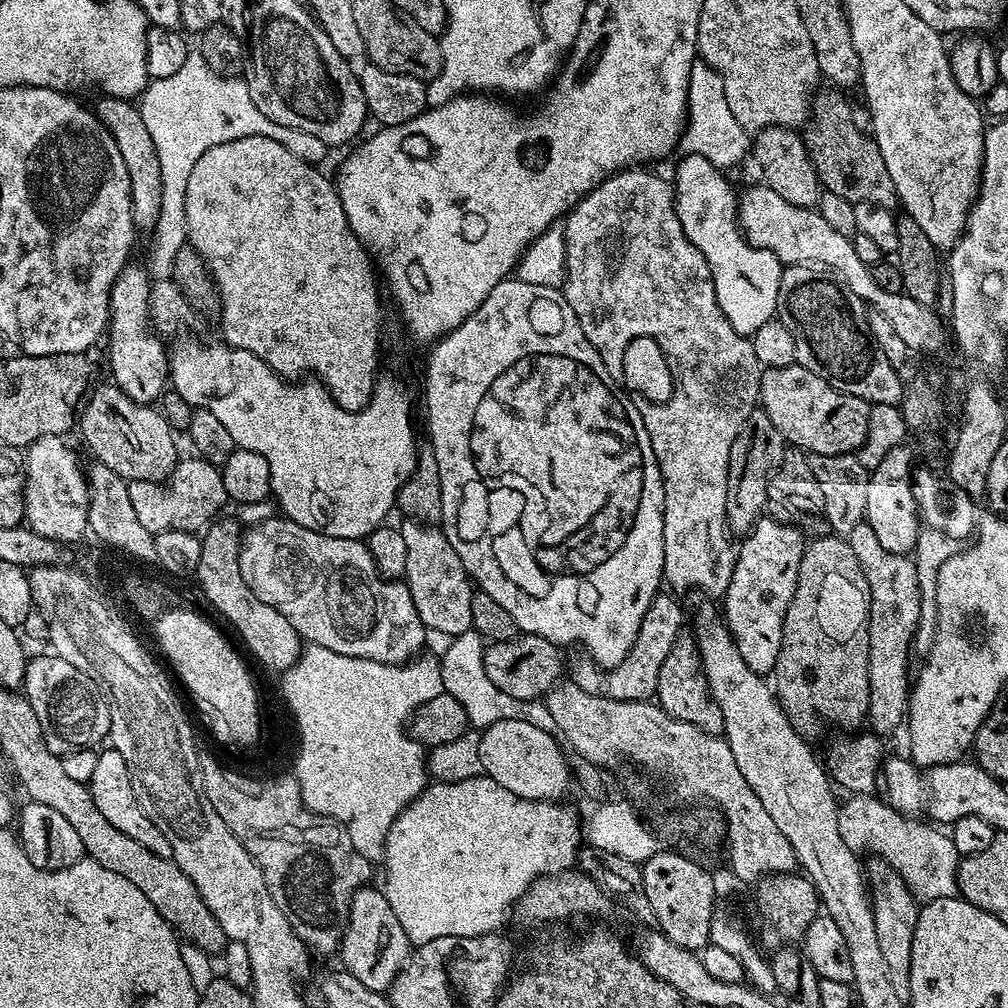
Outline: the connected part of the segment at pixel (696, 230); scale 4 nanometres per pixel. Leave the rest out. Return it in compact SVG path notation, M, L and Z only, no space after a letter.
M688 154L685 160L676 168L676 180L674 179L674 191L676 194L676 213L678 222L682 222L682 230L698 250L706 258L710 266L710 274L714 282L714 294L718 298L718 306L722 314L738 330L738 334L751 337L767 320L776 316L776 303L778 302L778 290L780 289L780 273L782 265L778 257L770 254L770 250L756 248L750 241L744 239L744 233L740 231L736 219L738 207L737 189L732 189L732 184L727 180L725 173L711 164L704 156Z

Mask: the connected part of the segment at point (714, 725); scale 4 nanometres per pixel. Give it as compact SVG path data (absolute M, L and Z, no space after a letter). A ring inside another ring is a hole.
M682 634L674 642L674 646L670 646L670 654L666 654L666 662L662 662L662 670L658 670L655 699L660 708L666 710L666 714L682 722L690 722L690 726L698 726L698 730L706 734L720 736L724 731L722 709L710 694L710 686L706 682L695 635Z

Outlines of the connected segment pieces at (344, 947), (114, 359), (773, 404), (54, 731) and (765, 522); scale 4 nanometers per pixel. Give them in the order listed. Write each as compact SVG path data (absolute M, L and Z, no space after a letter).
M365 886L354 894L348 925L344 937L340 939L338 957L343 971L348 972L366 990L384 994L399 974L400 968L406 963L410 955L410 941L406 930L402 930L402 922L398 922L398 914L390 910L390 902L384 897L379 887Z
M135 262L121 270L108 299L106 341L111 383L119 386L126 398L134 398L139 404L155 405L169 387L170 373L165 341L154 331L148 314L152 282L147 267L140 265L139 268Z
M794 363L781 368L765 368L760 372L760 399L759 407L768 415L770 422L778 426L784 435L785 441L793 448L799 448L805 454L814 456L842 456L855 453L864 447L864 439L868 436L868 409L867 400L839 392L826 378L818 378L802 365Z
M55 654L36 656L24 665L24 683L22 695L30 702L34 715L38 717L38 726L42 726L42 734L46 746L57 754L76 752L79 748L92 748L100 739L105 739L110 730L110 710L108 700L99 683L89 673L78 670L78 666L70 666L62 657Z
M761 518L751 532L743 537L744 545L739 545L736 554L734 574L730 578L730 586L724 591L723 623L728 625L728 633L738 646L738 654L759 676L767 677L775 673L778 662L778 650L782 650L782 626L786 618L786 610L790 606L790 598L794 598L794 590L798 582L798 566L802 562L802 554L806 547L805 533L792 524L783 524L771 518Z

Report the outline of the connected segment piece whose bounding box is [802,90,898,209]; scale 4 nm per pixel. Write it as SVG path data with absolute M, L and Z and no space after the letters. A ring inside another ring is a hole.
M820 90L815 93L814 115L802 132L823 191L833 192L848 203L874 202L895 209L898 201L894 182L890 182L890 170L886 170L886 162L882 162L875 139L856 125L856 116L851 106L840 97L843 95L836 90L828 91L832 92Z

